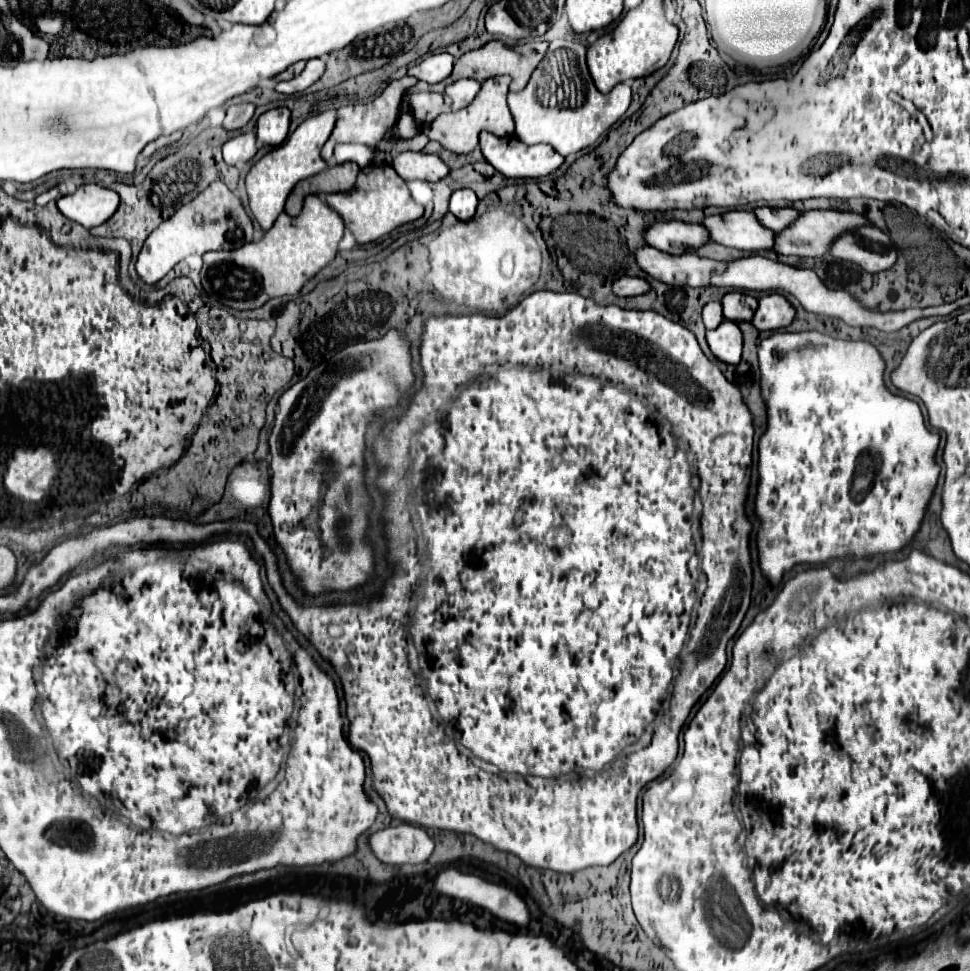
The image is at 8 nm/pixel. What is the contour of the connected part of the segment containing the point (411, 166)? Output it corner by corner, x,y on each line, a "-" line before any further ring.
399,152
393,156
391,166
403,180
425,180
439,182
449,174
447,164
435,156
425,152

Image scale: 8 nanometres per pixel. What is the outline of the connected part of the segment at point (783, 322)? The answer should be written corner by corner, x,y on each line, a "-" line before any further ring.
767,294
759,300
751,324
757,330
777,330
791,324
795,316
793,306
781,294

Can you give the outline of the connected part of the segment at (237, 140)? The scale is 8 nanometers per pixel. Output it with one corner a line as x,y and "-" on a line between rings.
255,132
239,134
223,144
223,160
229,166
241,166
255,156

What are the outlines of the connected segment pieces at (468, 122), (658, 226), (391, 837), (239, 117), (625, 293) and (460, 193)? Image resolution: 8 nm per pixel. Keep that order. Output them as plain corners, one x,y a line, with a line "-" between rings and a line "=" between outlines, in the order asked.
497,76
481,84
479,94
475,100
469,104
469,108
463,108
459,112
449,112
443,116
435,118
435,124
431,128
425,128
423,132
429,136
429,140
439,142
445,150
455,152
455,154
469,154
477,148
479,144
479,134
483,130
495,134
495,136
511,136
515,132
515,122
507,106
507,88
509,88
511,78
509,76
=
679,220
671,222
655,222
643,232
643,240
647,246
653,246
661,252
669,254
685,254
707,242
707,230
699,224
687,224
=
399,824
375,832
369,838
369,846
381,862
393,866
421,864
433,852
433,840
427,836
427,832
411,824
=
237,104
237,106
231,106
227,110
227,116
223,120
223,126
227,130
239,130
239,128
243,128
253,118
253,112
255,112
255,106
253,104
=
617,278
611,286
613,294
615,296
621,296
621,298
629,298
629,296
639,296
639,294
645,294
649,290
649,284
641,278
=
455,190
451,194
451,204
449,204
449,212
453,216
457,216
459,220
469,220
473,218
477,208
477,196
471,190

